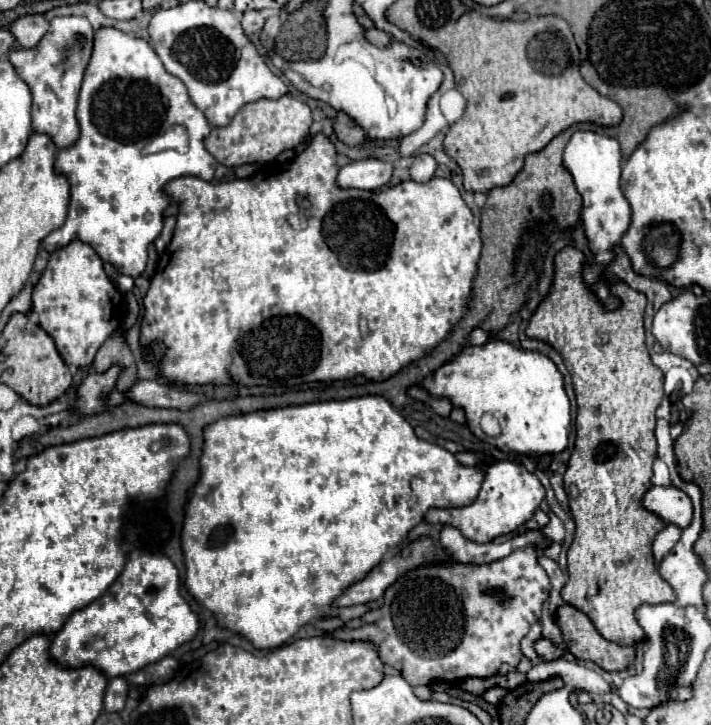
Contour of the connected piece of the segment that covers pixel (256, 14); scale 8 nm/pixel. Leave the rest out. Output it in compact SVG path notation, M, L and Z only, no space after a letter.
M246 11L244 17L242 17L242 29L246 31L246 35L258 35L264 27L264 13L260 11Z

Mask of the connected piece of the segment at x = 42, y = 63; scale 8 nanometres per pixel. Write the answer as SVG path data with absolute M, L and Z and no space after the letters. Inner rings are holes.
M74 15L54 17L50 21L48 33L42 37L42 41L36 47L32 47L32 49L14 49L6 55L6 59L14 65L20 79L30 87L30 93L32 93L32 129L34 129L34 133L44 133L44 135L52 137L52 141L58 149L72 147L76 143L78 135L80 135L80 127L78 127L78 121L76 121L76 101L78 101L80 83L82 83L84 71L86 71L86 65L90 61L92 39L94 39L94 33L92 33L90 21L86 17L74 17ZM54 31L68 31L68 47L72 49L72 55L66 55L66 51L64 51L64 57L62 59L56 57L56 61L54 61Z

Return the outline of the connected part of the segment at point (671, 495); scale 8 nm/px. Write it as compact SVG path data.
M650 487L642 497L642 507L658 515L664 523L688 527L692 519L692 503L684 491L676 487Z

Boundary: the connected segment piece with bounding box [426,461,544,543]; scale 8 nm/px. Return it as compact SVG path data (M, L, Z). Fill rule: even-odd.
M484 461L478 463L478 467L484 467L484 481L474 503L466 507L430 509L426 513L426 521L458 527L462 535L470 535L470 539L474 539L476 543L488 543L494 537L512 533L520 525L524 525L544 499L544 487L534 473L530 473L524 465L516 461L494 461L494 463Z

